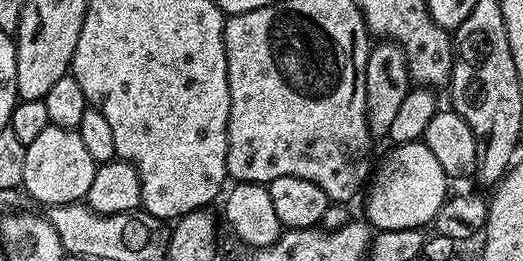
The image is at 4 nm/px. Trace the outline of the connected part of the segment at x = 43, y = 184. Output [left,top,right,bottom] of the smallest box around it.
[22,124,98,207]

